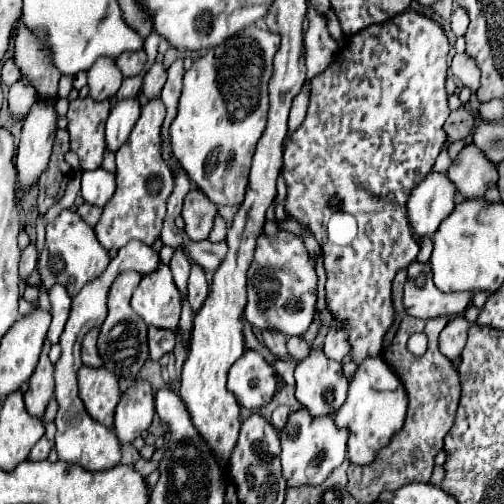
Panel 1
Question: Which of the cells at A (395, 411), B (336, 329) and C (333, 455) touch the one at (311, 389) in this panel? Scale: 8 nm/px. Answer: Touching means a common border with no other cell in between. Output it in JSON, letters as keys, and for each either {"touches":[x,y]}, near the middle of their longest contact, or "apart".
{"A":{"touches":[345,400]},"B":{"touches":[328,357]},"C":{"touches":[313,416]}}

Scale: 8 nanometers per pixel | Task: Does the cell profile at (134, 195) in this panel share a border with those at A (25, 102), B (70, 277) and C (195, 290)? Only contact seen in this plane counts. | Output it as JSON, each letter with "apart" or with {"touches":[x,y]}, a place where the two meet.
{"A":"apart","B":{"touches":[98,241]},"C":"apart"}

